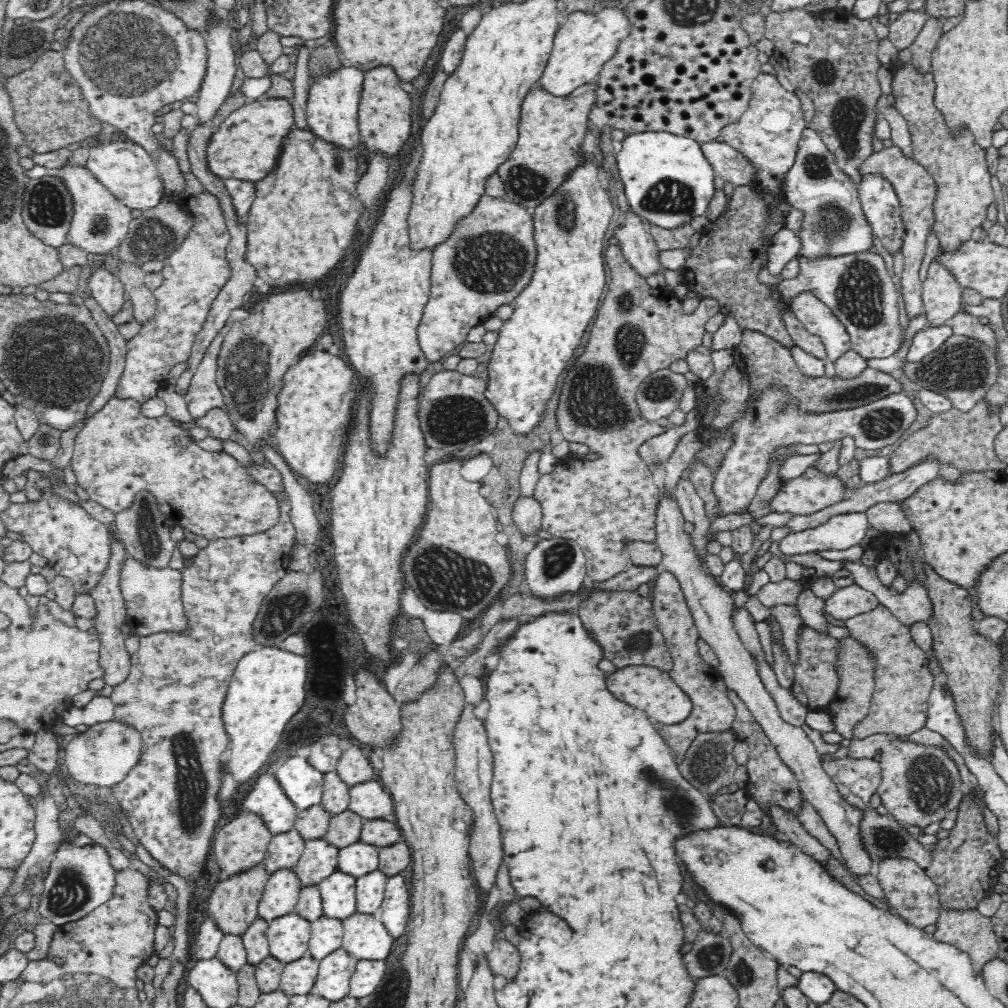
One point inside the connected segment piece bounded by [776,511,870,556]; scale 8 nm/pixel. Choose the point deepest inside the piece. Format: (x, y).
(842, 531)

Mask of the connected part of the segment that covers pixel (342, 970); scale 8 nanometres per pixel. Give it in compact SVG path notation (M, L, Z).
M342 948L319 962L319 972L312 994L326 1001L338 1002L348 996L349 980L354 974L357 960Z

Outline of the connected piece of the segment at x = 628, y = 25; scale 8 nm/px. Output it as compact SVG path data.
M604 8L598 14L572 11L559 26L545 74L538 86L558 97L566 97L574 90L597 81L602 66L618 54L620 42L632 34L632 21L626 8Z

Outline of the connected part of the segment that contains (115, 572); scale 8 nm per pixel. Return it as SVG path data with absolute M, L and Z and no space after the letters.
M111 538L113 548L113 558L109 563L109 570L105 574L102 583L90 594L95 602L96 617L93 619L95 632L100 639L101 647L99 650L99 667L103 670L103 680L110 687L118 686L130 673L131 655L125 648L126 636L122 634L122 626L127 623L126 601L120 589L121 564L127 559L128 555L124 551L121 541Z

